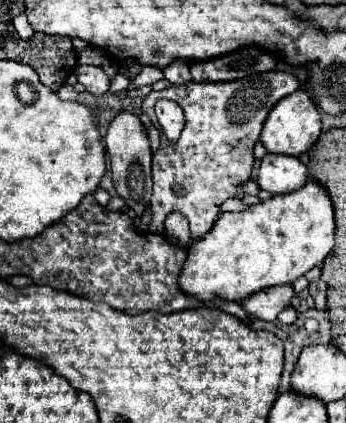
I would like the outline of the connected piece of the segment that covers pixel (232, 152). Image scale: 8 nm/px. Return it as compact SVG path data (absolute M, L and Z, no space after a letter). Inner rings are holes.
M262 72L234 82L190 82L182 86L172 84L162 92L150 92L142 102L142 110L158 130L160 124L154 114L154 104L160 98L174 100L184 110L186 118L178 142L168 142L160 130L162 144L152 158L152 226L162 228L166 216L172 210L178 210L190 220L192 240L204 238L206 230L210 230L222 214L220 204L228 198L244 196L244 192L240 192L240 186L250 180L254 168L252 146L260 140L262 124L272 106L294 90L298 90L298 82L292 74ZM174 184L182 184L186 188L186 194L178 198L172 192Z

